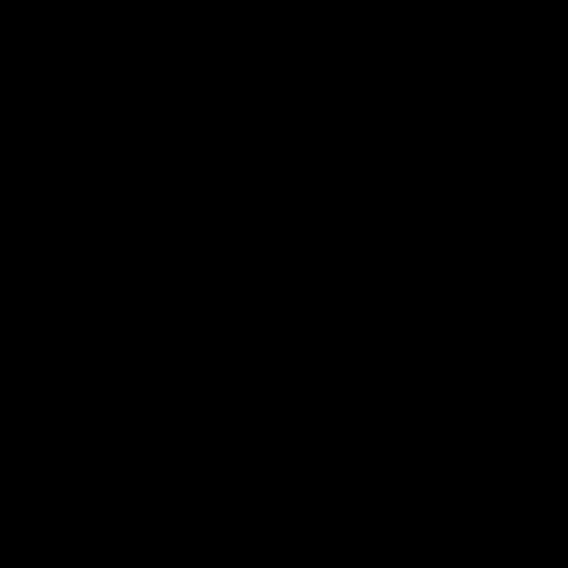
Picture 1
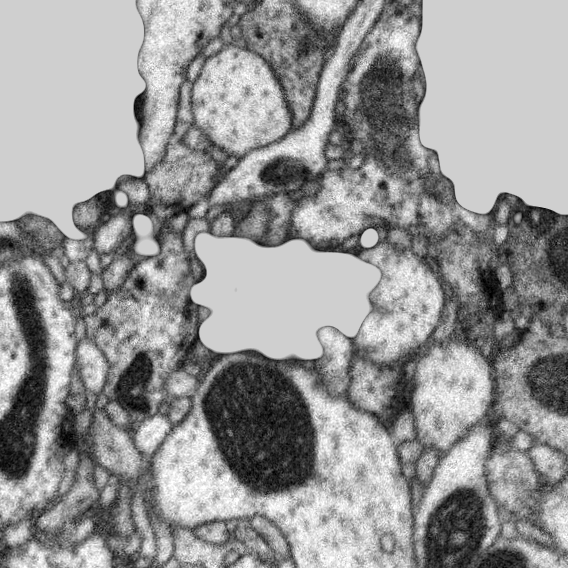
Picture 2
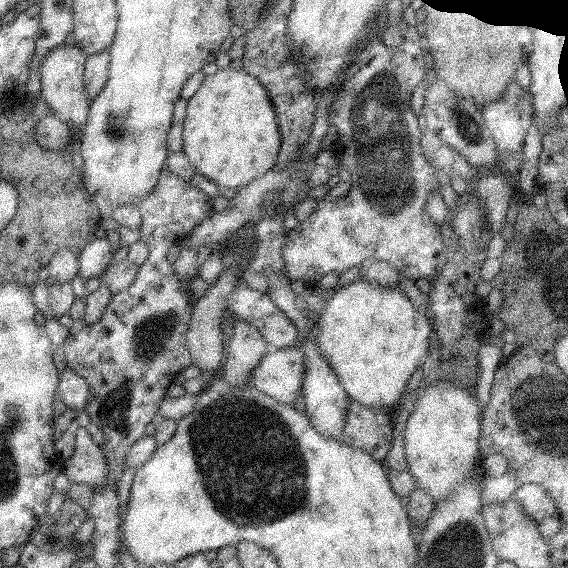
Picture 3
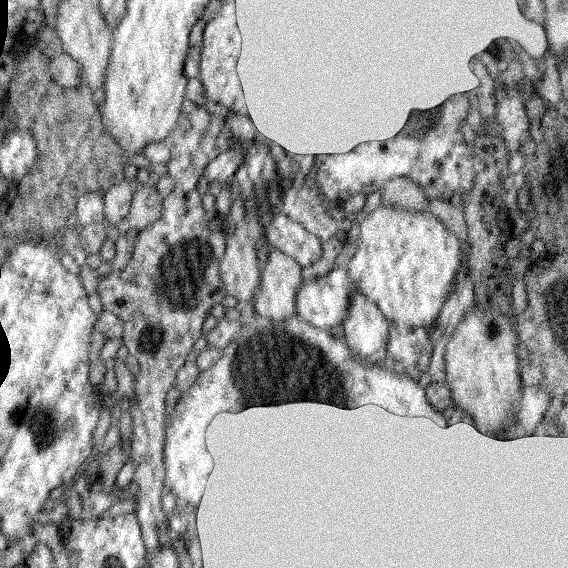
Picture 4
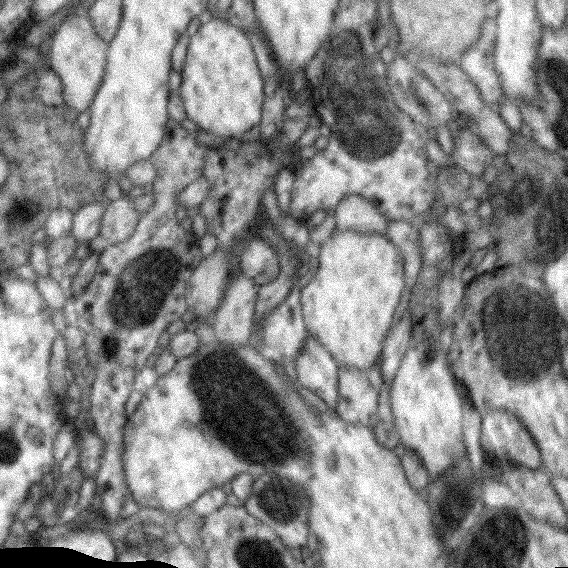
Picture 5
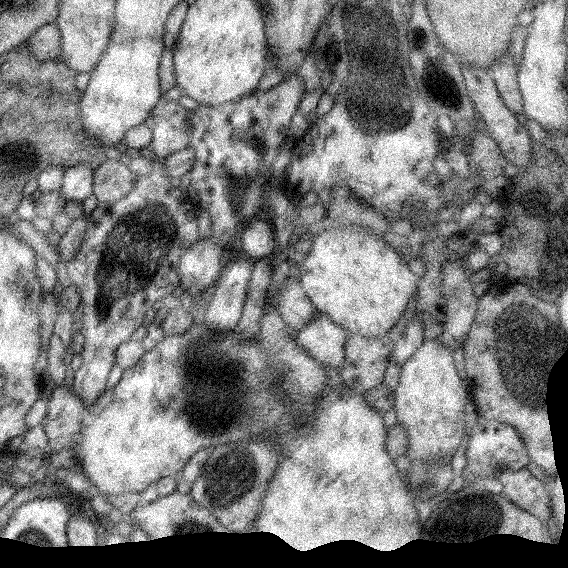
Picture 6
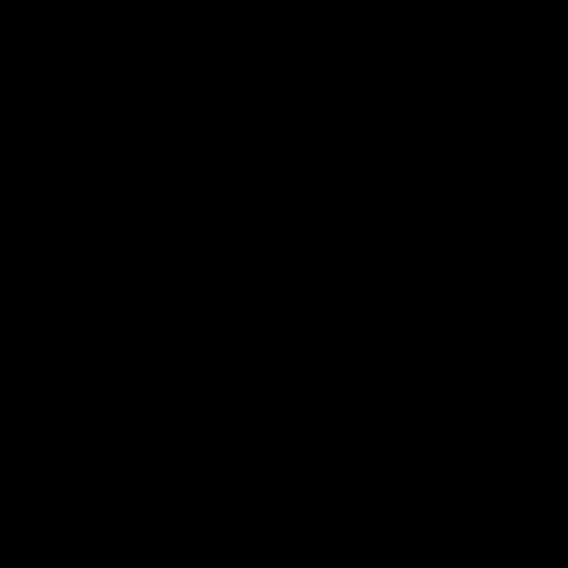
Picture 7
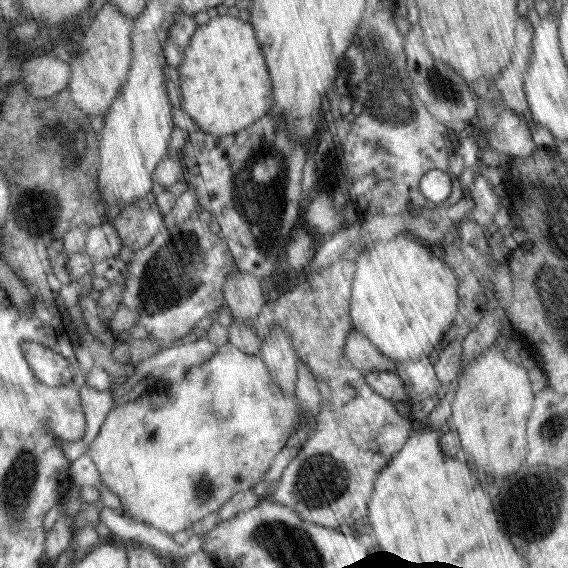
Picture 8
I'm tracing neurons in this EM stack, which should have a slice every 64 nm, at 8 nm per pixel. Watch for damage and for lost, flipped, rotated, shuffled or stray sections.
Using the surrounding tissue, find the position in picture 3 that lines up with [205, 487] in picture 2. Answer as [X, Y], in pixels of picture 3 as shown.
[185, 517]

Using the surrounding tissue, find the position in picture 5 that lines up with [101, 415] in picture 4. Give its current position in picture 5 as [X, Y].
[65, 425]

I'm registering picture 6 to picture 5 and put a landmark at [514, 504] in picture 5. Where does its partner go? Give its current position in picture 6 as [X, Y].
[492, 486]

